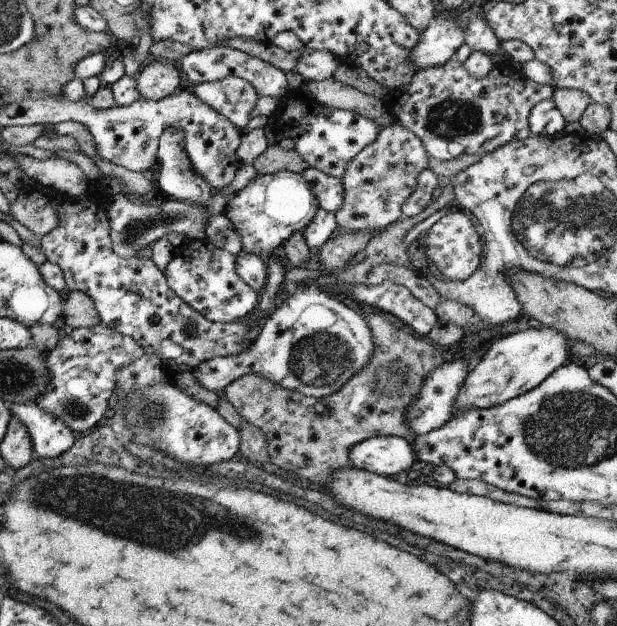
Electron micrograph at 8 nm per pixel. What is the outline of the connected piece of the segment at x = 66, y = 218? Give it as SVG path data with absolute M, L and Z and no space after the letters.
M99 182L95 183L88 196L50 199L55 203L57 224L52 231L40 238L40 243L46 259L50 263L56 264L64 274L67 291L77 291L88 295L102 322L122 335L133 337L146 354L157 355L167 364L184 363L184 365L195 368L216 356L240 354L259 336L268 317L260 320L257 326L249 325L249 321L245 318L226 323L208 321L205 315L190 307L170 289L164 272L156 267L151 258L136 257L124 260L121 256L116 255L112 247L109 217L107 216L107 207L112 199L114 199L114 195L110 195L108 189Z

